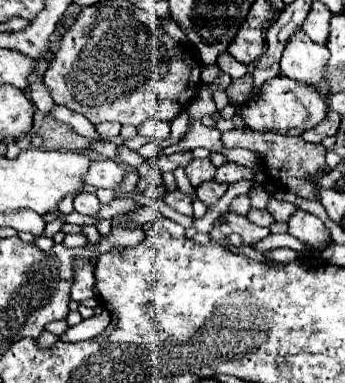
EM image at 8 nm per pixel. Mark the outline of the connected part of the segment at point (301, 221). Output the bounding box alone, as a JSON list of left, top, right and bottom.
[287,208,329,246]

